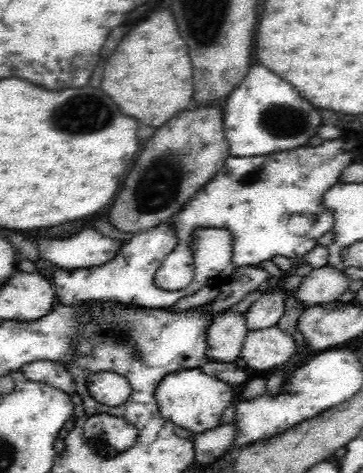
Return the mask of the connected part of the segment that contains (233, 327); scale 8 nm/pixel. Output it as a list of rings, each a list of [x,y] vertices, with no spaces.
[[[230,309],[219,312],[206,330],[206,361],[236,363],[248,331],[245,312],[239,314]]]

